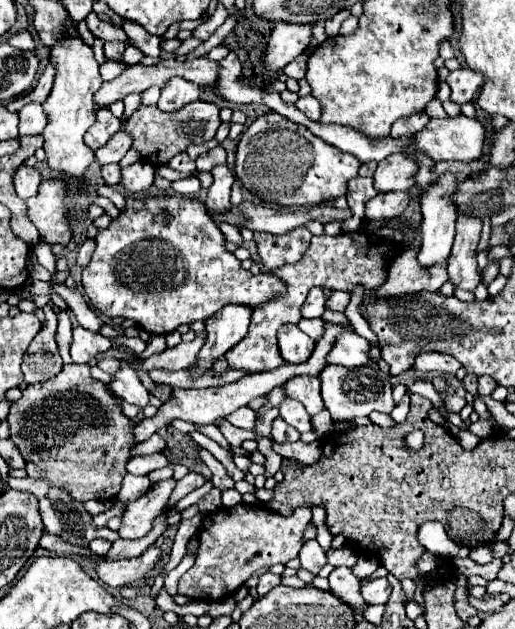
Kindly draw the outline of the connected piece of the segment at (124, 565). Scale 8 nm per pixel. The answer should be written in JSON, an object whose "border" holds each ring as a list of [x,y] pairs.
{"border":[[[156,545],[148,547],[146,553],[134,559],[120,559],[120,561],[100,561],[96,565],[96,573],[100,581],[108,587],[126,587],[144,577],[160,559],[160,549]]]}

